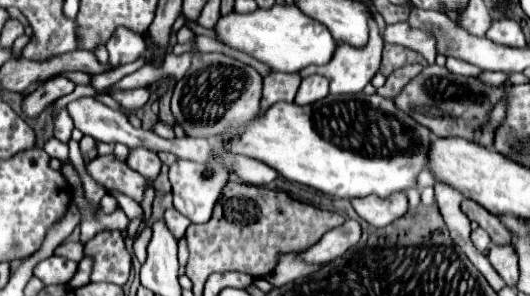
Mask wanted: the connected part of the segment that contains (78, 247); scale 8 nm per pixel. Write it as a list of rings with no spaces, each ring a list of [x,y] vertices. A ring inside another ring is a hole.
[[[64,242],[58,246],[58,256],[80,262],[80,258],[84,256],[84,246],[80,242]]]

